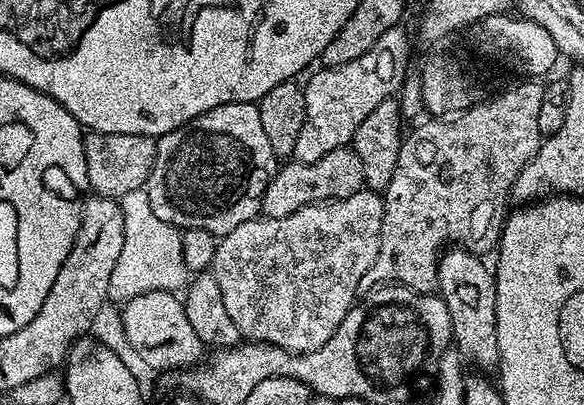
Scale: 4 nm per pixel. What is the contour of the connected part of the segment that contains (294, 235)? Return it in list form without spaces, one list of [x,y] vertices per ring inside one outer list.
[[[364,187],[345,199],[318,201],[281,219],[260,215],[254,221],[241,223],[241,227],[233,227],[215,246],[213,272],[221,286],[225,308],[240,334],[247,341],[266,341],[290,353],[308,353],[325,347],[333,339],[333,331],[341,327],[341,319],[356,304],[361,279],[373,267],[373,259],[377,259],[382,218],[382,196]]]

